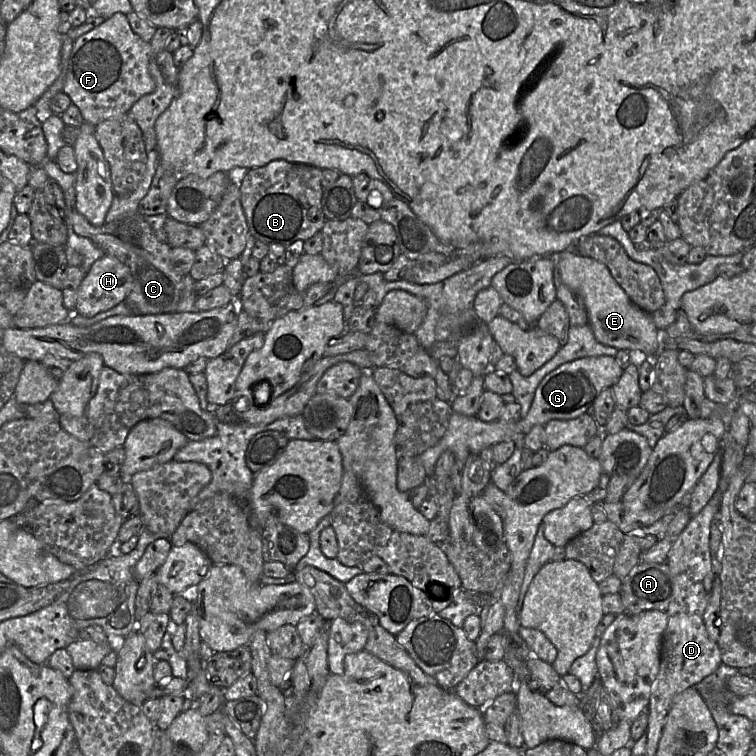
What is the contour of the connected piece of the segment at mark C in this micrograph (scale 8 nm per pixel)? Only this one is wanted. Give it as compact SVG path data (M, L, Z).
M69 205L68 218L76 234L90 239L105 255L116 257L130 268L132 289L124 301L132 309L133 315L156 315L174 311L181 297L184 275L176 271L171 261L171 247L157 239L142 214L125 213L112 222L94 226L78 212L76 205Z

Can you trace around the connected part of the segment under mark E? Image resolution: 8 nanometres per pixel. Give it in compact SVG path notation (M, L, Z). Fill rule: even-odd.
M570 248L549 256L553 258L562 283L582 298L588 312L589 324L598 342L618 350L641 351L649 359L660 355L658 329L652 315L631 302L605 264L581 256Z

